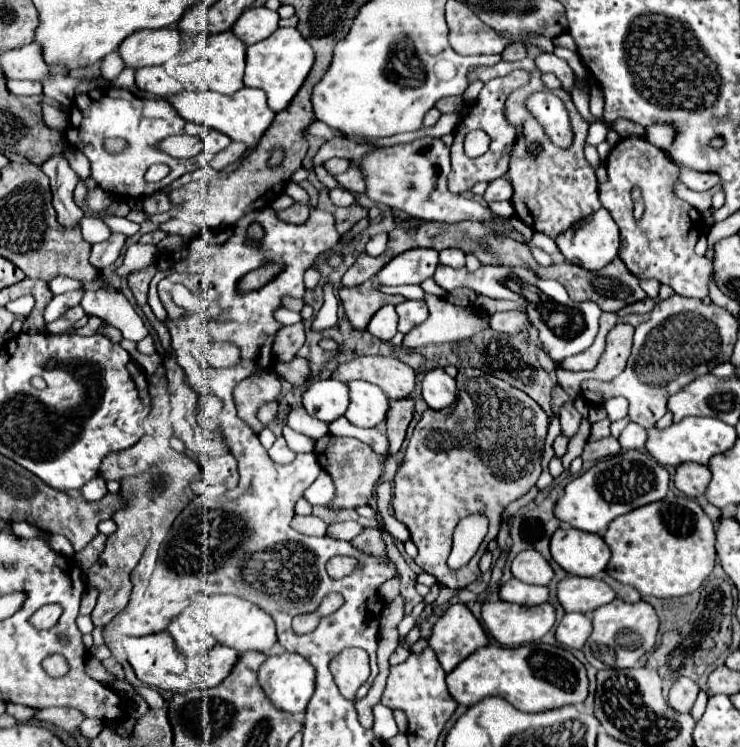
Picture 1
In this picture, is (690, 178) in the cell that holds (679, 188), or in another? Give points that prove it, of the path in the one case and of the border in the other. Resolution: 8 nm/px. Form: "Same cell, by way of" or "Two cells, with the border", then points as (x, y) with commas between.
Two cells, with the border (681, 181), (686, 187), (696, 192), (710, 190), (712, 186), (716, 186), (719, 183)

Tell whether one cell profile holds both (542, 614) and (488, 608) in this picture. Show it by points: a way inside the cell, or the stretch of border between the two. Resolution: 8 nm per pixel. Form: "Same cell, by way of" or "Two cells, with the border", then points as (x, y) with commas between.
Same cell, by way of (515, 619)

